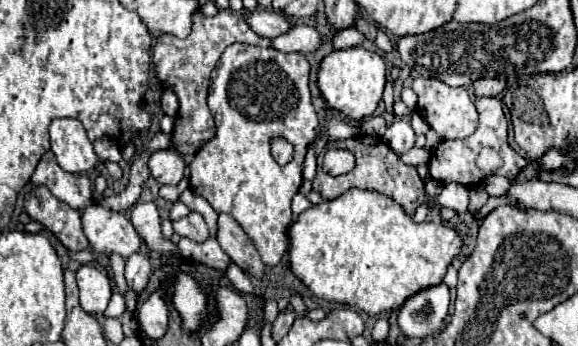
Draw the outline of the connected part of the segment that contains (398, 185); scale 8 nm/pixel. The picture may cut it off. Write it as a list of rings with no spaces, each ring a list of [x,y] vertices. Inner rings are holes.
[[[360,135],[360,137],[352,137],[348,141],[328,141],[326,149],[317,155],[317,173],[314,177],[314,191],[318,191],[324,199],[336,199],[340,197],[344,191],[358,187],[358,189],[370,189],[370,191],[378,191],[390,199],[394,199],[398,205],[402,205],[402,209],[412,217],[414,211],[426,201],[426,191],[424,191],[424,181],[418,177],[414,167],[408,167],[406,163],[400,161],[400,157],[396,153],[392,153],[392,149],[388,149],[388,145],[384,145],[384,141],[380,137],[370,137],[370,135]],[[332,147],[340,147],[340,149],[350,149],[356,155],[356,167],[352,173],[348,175],[340,175],[340,177],[330,177],[322,171],[322,163],[325,152]]]

